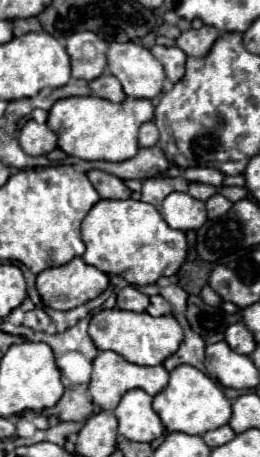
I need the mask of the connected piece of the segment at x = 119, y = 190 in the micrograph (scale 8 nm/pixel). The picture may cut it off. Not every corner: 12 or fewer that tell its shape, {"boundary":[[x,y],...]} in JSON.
{"boundary":[[88,170],[102,198],[126,200],[132,194],[120,178]]}

